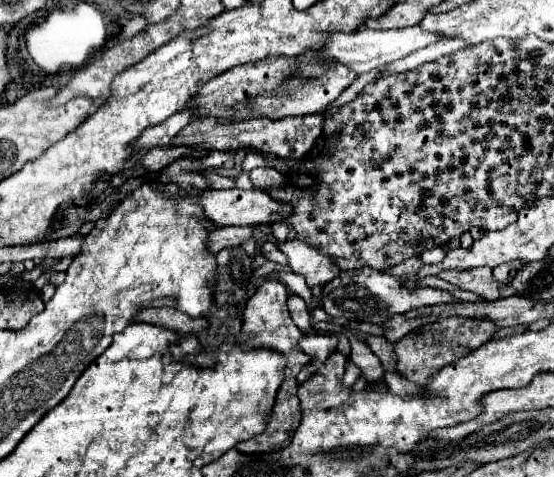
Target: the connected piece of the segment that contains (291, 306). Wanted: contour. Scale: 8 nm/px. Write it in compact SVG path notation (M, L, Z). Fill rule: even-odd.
M290 296L288 298L288 310L290 310L290 316L294 320L294 324L306 332L308 335L328 335L330 332L316 331L312 326L310 326L310 314L308 314L308 306L306 302L300 298L300 296Z

